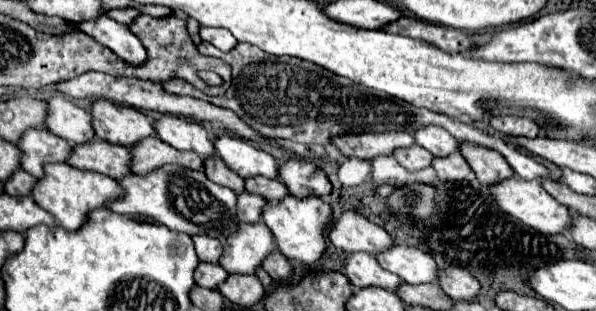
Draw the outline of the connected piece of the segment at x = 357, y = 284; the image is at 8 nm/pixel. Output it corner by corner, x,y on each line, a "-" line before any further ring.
354,252
346,256
344,260
344,272
346,278
354,288
366,288
366,286
378,286
390,292
396,292
396,288
402,284
400,276
394,276
392,272
386,272
374,256
366,252

